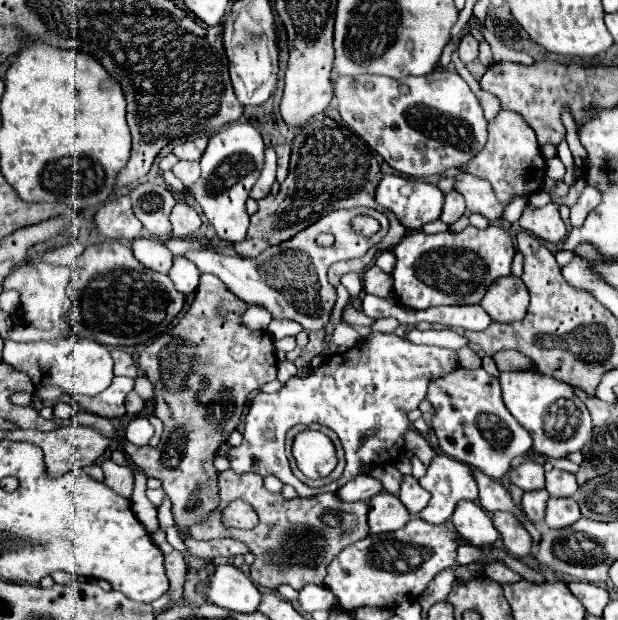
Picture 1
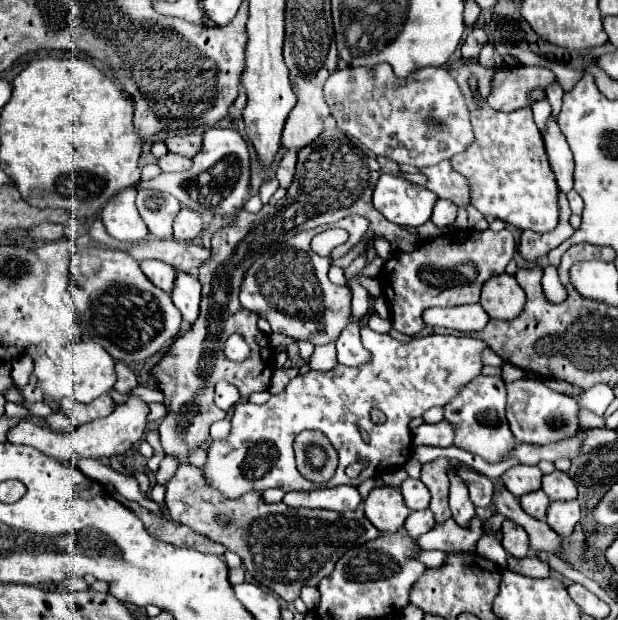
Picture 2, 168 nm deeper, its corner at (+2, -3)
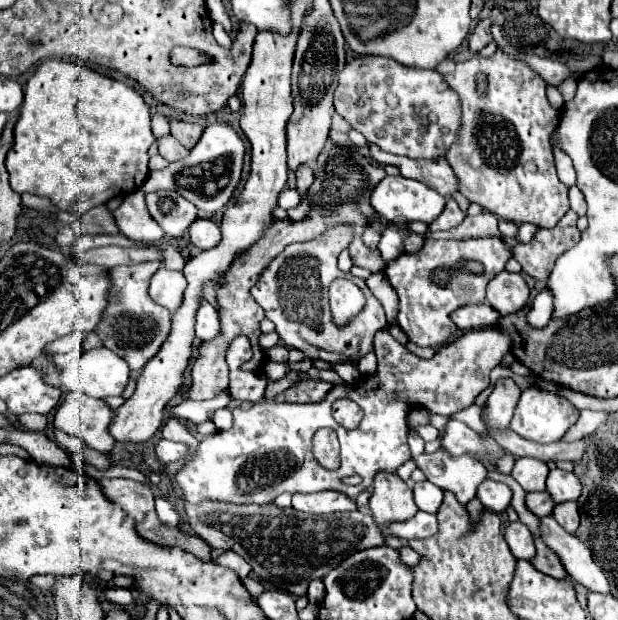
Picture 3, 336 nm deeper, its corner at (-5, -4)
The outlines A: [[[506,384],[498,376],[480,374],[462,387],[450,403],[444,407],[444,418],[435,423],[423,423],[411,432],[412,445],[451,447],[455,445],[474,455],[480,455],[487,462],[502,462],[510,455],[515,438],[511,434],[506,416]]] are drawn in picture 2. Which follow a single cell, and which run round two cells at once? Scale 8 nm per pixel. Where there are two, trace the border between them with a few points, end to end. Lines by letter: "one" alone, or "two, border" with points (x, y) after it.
A: two, border (445, 419), (454, 428), (454, 444)

